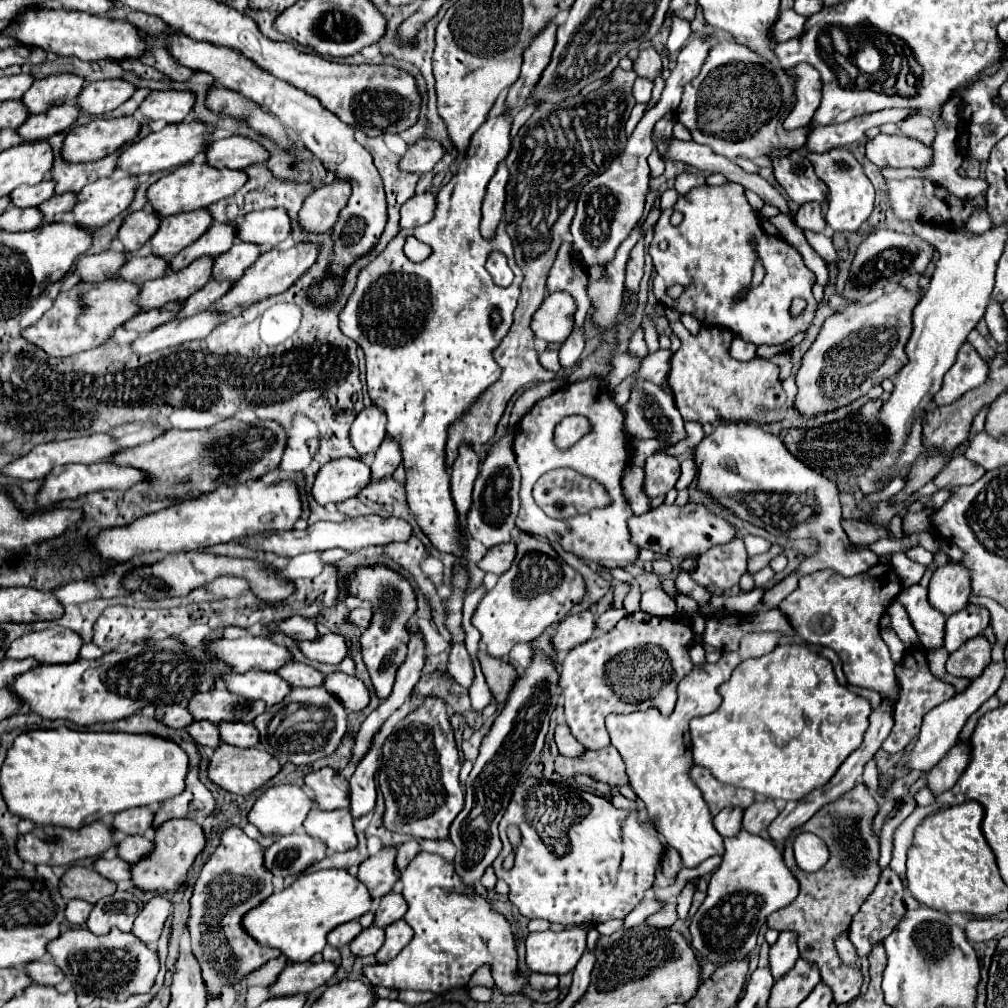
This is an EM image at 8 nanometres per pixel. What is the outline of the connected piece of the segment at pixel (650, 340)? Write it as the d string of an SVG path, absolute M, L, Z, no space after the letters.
M644 319L640 327L644 329L644 337L646 337L646 343L648 343L648 349L650 349L650 353L652 353L652 351L656 351L656 349L658 349L658 335L656 335L656 329L654 329L652 321Z

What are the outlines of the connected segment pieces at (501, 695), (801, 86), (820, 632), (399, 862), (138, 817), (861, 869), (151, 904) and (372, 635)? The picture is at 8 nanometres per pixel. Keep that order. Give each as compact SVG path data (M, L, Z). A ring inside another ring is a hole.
M480 645L480 651L478 651L478 659L480 659L480 665L482 665L482 673L486 677L486 683L494 695L494 699L498 703L506 703L508 701L508 695L514 687L514 683L518 681L518 673L516 669L508 663L508 661L502 661L502 659L494 659L486 653L484 645Z
M796 65L796 69L786 69L788 77L796 79L794 93L796 103L784 121L784 129L800 129L812 125L812 117L820 105L822 97L822 79L816 69L810 65Z
M880 563L854 577L842 577L834 569L822 569L800 577L798 589L794 589L778 609L790 619L804 643L832 647L840 655L848 683L874 689L892 699L892 695L898 697L900 689L894 661L880 637L880 617L898 593L900 581L892 565Z
M410 839L410 841L402 843L402 845L398 847L398 855L396 855L396 867L398 867L398 871L404 871L404 869L408 867L408 863L410 863L420 851L422 851L422 849L420 849L420 843L418 843L416 839Z
M136 807L136 809L126 809L116 813L112 827L114 827L114 840L119 843L129 835L142 835L148 827L152 827L152 817L154 817L152 807Z
M856 785L852 791L844 793L830 805L824 805L810 821L808 831L820 835L820 823L824 825L824 843L830 845L830 869L820 869L814 873L806 873L798 869L790 843L784 845L784 861L792 869L794 877L800 883L800 895L778 913L768 917L768 927L776 931L796 931L800 957L818 963L822 981L832 987L836 1005L846 1005L860 995L862 987L862 971L860 967L842 963L836 939L848 931L852 917L858 913L860 905L868 899L872 889L876 889L880 881L880 845L878 835L874 833L874 817L878 815L878 801L864 787Z
M156 895L152 897L144 909L140 911L140 915L136 917L134 921L134 929L132 933L142 939L146 945L156 945L162 929L164 929L164 923L168 919L172 911L172 903L170 899L162 897L162 895Z
M372 565L372 567L356 569L352 575L344 577L342 585L344 585L344 591L348 597L366 601L372 607L370 625L364 629L364 633L360 637L362 659L368 667L376 695L380 699L388 697L392 693L392 681L396 677L396 669L404 663L404 657L406 657L406 645L410 639L410 633L406 629L408 619L418 609L414 587L410 585L408 579L404 579L400 573L396 573L394 569L390 569L386 565Z

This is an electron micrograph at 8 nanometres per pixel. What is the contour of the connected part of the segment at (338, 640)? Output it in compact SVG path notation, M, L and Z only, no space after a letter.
M326 633L322 637L316 637L312 641L300 641L298 647L302 649L302 653L312 659L312 661L320 661L320 663L340 663L346 655L348 655L348 647L344 643L342 635L336 633Z

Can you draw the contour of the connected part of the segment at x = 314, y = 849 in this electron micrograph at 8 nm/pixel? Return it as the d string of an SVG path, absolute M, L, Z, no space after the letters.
M284 835L266 849L266 869L280 877L296 877L304 873L314 861L326 857L324 845L308 835Z

